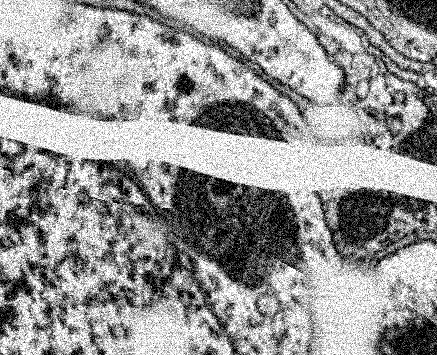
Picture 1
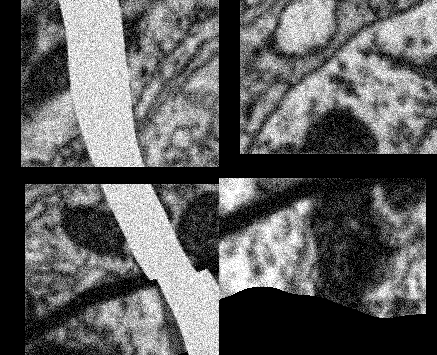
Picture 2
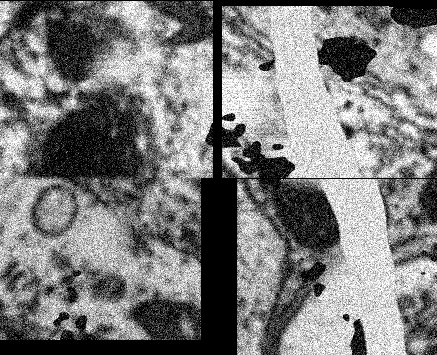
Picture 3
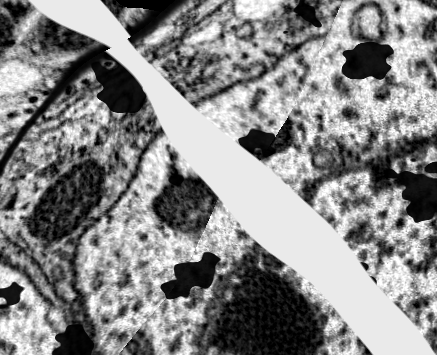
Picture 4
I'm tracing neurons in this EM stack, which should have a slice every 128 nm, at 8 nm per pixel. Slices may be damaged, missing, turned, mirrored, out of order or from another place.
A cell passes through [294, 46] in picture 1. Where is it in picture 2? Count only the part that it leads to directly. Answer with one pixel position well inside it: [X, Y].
[309, 23]

